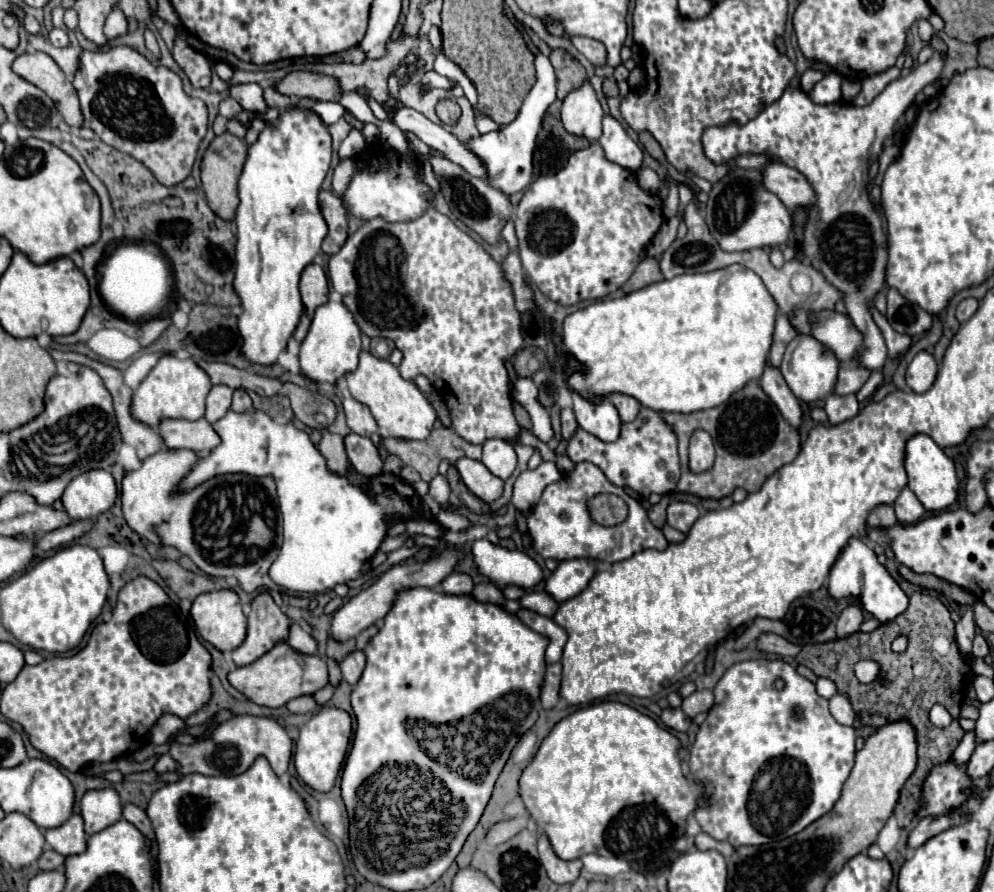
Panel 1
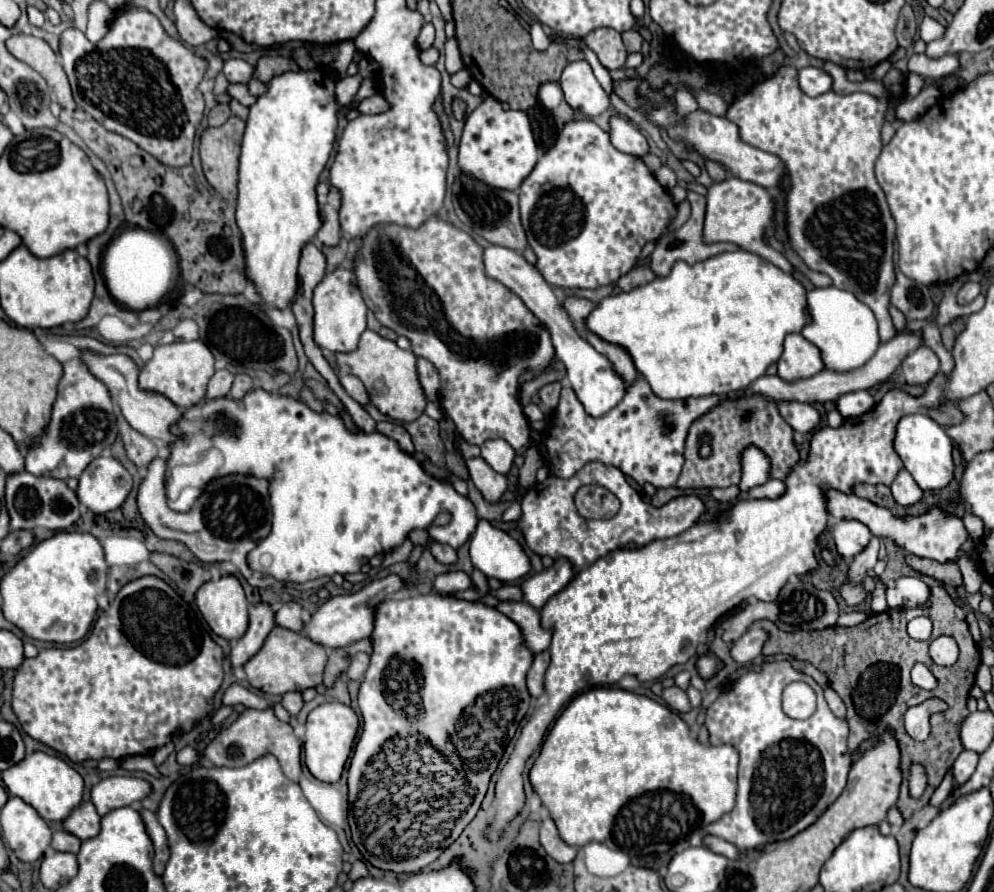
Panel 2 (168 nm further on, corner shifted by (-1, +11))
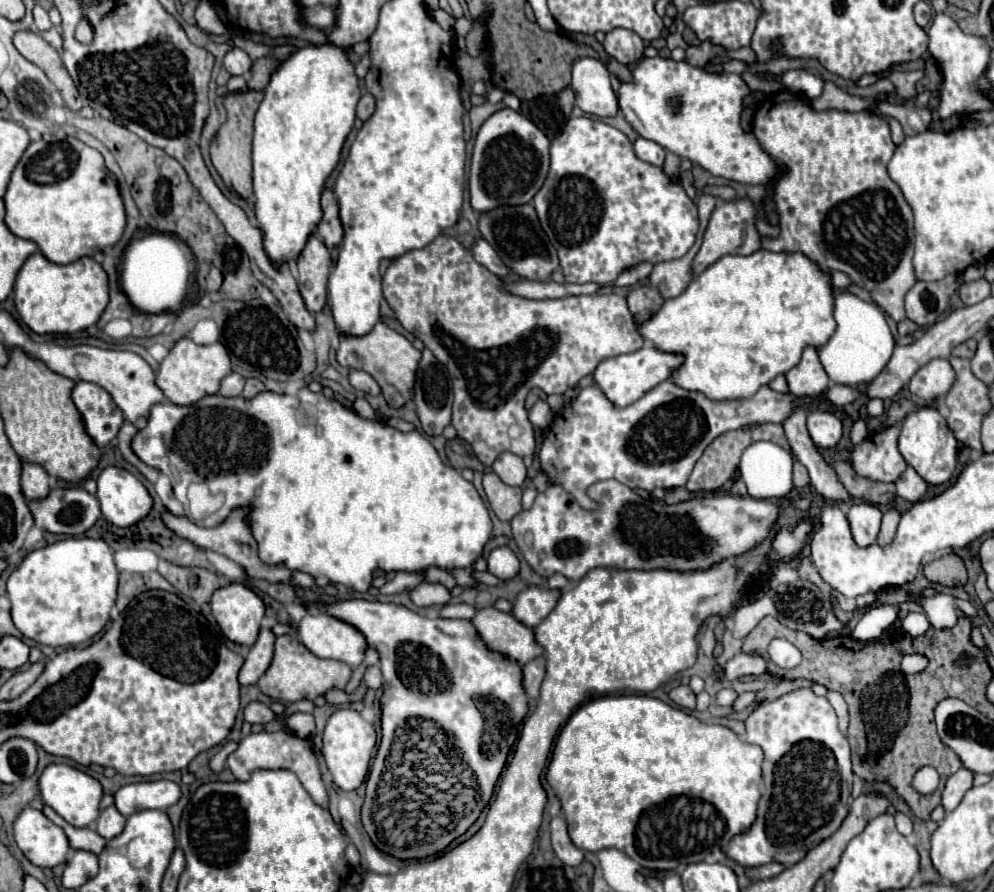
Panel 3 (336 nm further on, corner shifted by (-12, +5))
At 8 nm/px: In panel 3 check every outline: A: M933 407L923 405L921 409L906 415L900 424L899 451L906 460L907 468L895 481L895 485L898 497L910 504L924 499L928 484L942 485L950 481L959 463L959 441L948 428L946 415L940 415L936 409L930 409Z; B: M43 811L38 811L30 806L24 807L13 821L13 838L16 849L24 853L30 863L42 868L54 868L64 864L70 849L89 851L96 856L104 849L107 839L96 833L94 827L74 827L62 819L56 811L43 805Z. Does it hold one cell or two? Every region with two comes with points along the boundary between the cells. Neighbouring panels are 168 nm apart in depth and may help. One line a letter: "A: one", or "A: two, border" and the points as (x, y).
A: two, border (907, 466), (911, 466), (927, 484)
B: two, border (42, 812), (63, 831), (71, 848)

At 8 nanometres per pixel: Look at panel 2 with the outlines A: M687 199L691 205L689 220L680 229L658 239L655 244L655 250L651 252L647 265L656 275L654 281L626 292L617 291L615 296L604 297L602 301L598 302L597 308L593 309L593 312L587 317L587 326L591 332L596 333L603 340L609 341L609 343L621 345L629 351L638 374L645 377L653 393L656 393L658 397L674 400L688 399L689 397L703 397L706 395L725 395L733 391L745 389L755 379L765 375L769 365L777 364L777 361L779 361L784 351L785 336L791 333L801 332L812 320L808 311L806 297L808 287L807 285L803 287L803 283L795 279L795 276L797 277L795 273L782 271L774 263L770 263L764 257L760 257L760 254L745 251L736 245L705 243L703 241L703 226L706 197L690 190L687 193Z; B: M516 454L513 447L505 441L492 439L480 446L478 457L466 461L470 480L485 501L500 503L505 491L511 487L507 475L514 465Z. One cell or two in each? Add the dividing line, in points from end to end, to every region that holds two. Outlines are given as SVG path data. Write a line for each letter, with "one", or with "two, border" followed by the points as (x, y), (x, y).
A: two, border (738, 248), (735, 250), (724, 250), (692, 264), (679, 260), (666, 275), (656, 277)
B: two, border (479, 454), (495, 470), (506, 476)

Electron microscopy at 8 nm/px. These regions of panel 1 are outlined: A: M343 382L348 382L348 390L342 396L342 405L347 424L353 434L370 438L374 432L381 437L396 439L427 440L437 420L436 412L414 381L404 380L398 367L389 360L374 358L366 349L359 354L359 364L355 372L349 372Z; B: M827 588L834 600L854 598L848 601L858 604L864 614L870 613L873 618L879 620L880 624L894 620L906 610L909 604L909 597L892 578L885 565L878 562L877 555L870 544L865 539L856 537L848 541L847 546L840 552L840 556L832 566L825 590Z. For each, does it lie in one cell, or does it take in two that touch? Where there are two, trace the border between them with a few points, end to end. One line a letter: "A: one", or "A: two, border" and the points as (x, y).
A: two, border (347, 393), (368, 408), (377, 425), (377, 431)
B: one

